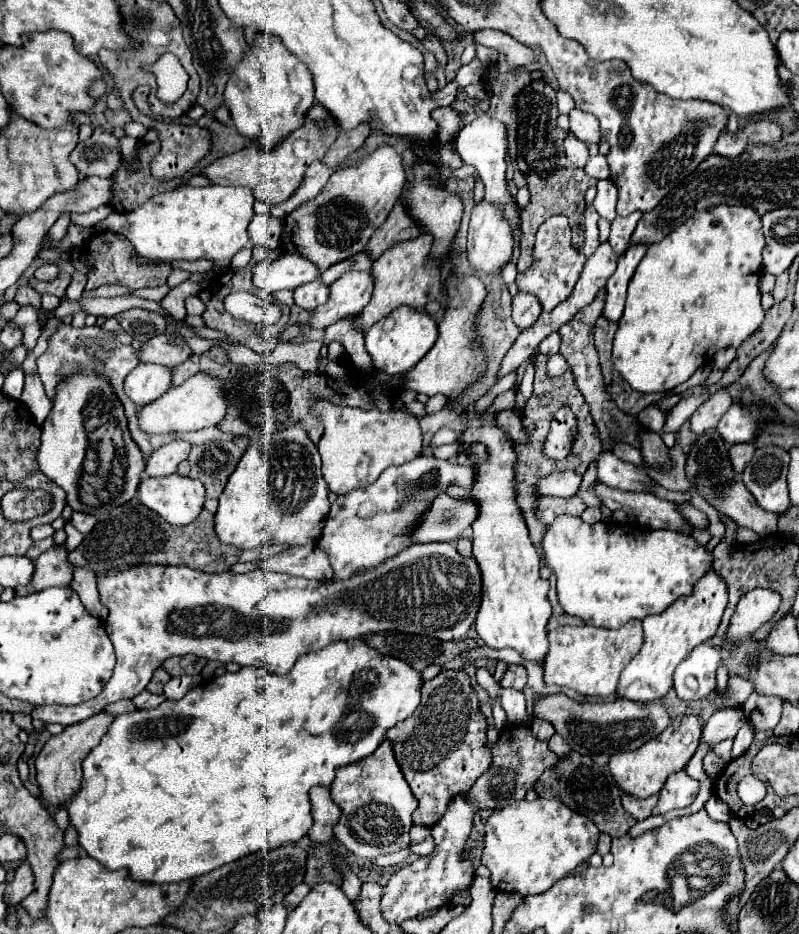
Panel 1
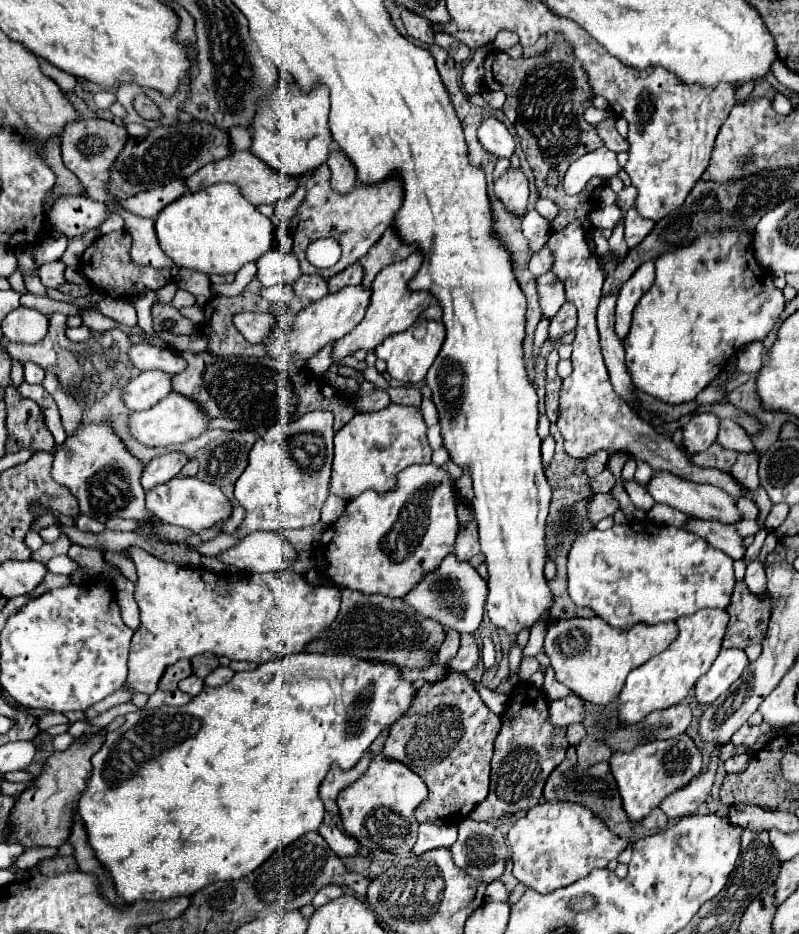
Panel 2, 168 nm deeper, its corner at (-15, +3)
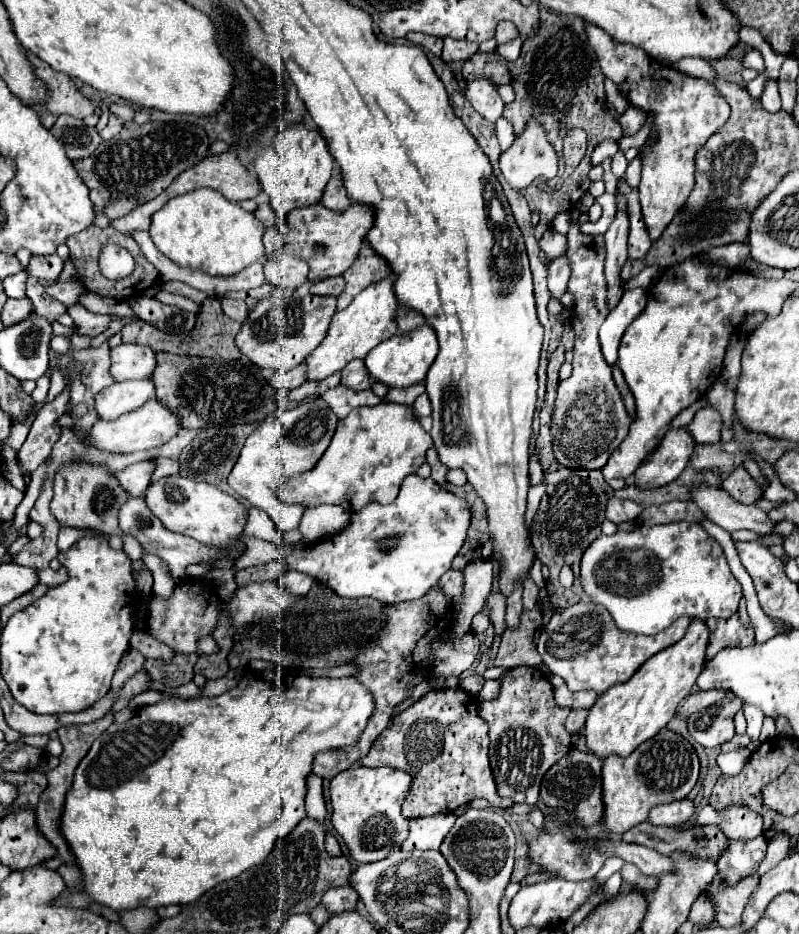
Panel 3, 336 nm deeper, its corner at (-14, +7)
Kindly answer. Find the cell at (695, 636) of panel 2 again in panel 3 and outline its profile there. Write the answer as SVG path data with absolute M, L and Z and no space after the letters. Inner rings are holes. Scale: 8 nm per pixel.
M692 618L690 630L686 630L686 638L682 638L682 642L676 642L674 646L668 646L666 650L654 654L654 658L648 658L636 670L634 678L624 684L616 684L608 692L604 692L590 708L586 718L584 734L588 750L600 758L606 758L610 754L628 756L642 742L656 736L672 720L682 700L696 684L696 678L706 664L706 642L706 622L698 622L698 618Z

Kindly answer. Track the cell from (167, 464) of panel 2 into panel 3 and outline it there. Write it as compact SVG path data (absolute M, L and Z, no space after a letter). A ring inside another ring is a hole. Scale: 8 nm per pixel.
M144 460L144 462L136 462L132 466L128 466L126 470L118 472L116 478L120 480L122 488L132 494L132 496L142 496L152 480L152 474L156 470L156 462L154 460Z

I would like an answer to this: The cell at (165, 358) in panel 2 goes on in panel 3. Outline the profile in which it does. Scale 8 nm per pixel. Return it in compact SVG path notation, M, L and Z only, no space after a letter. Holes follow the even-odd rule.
M120 344L112 348L112 376L114 380L138 380L148 378L154 372L156 354L148 346Z

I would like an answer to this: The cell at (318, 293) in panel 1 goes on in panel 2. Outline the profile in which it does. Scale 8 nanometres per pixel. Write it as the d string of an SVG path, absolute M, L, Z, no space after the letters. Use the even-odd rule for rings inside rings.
M303 274L293 282L293 290L303 302L315 302L327 294L327 282L317 274Z

